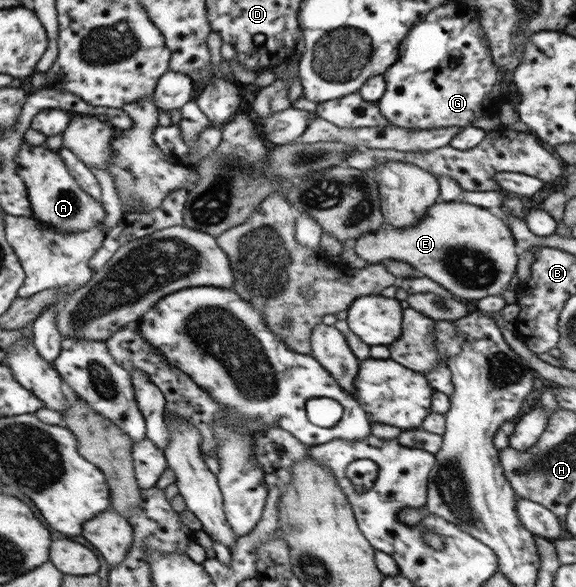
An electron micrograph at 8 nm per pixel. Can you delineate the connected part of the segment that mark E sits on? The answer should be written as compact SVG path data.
M442 202L428 208L426 216L407 229L397 229L390 223L382 223L372 233L365 232L355 239L355 252L367 264L401 260L413 266L417 272L431 278L449 291L453 297L477 301L485 296L500 295L507 304L516 303L520 285L516 282L519 255L511 228L506 221L494 217L491 210L465 202Z

